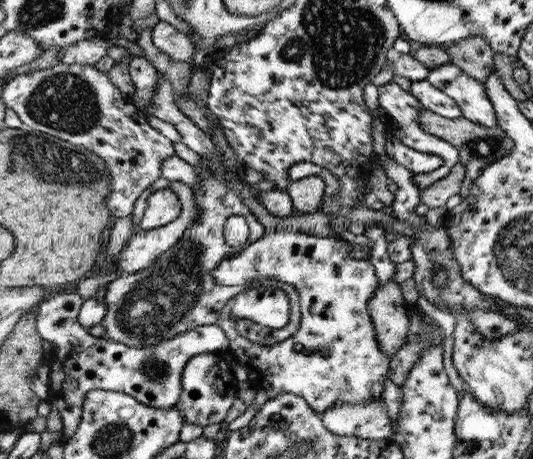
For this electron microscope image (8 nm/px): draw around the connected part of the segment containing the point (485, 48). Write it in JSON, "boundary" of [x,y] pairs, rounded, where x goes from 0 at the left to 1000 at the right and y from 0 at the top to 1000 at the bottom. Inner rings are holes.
{"boundary":[[[882,78],[848,96],[837,109],[846,135],[861,144],[878,166],[910,183],[914,166],[927,148],[929,113],[908,78]]]}

